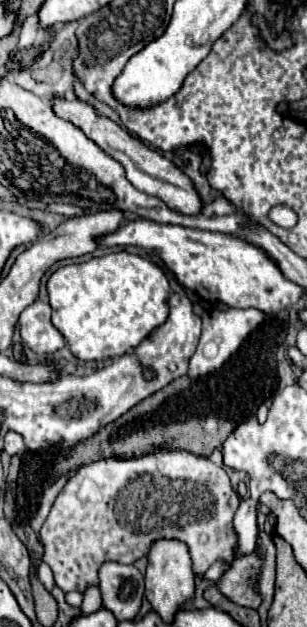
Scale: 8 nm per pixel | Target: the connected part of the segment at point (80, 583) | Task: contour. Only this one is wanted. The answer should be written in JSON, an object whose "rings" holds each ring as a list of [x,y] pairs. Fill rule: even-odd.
{"rings":[[[157,450],[133,460],[99,460],[79,468],[55,498],[49,518],[41,526],[43,562],[53,566],[55,582],[63,592],[77,590],[83,594],[89,586],[99,586],[97,572],[103,562],[135,564],[139,558],[149,554],[153,540],[181,540],[189,548],[193,572],[197,576],[203,576],[213,562],[227,560],[231,568],[221,576],[221,580],[217,580],[217,588],[235,604],[257,608],[261,604],[261,596],[255,592],[255,578],[259,574],[261,562],[255,554],[235,558],[237,538],[233,534],[231,522],[237,508],[239,498],[231,488],[229,476],[221,466],[215,466],[207,458],[199,458],[181,450]]]}

